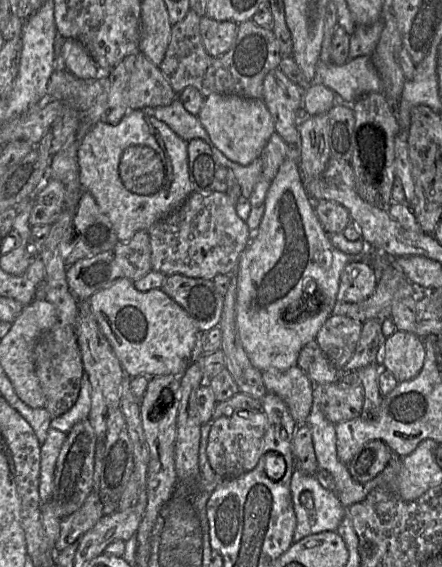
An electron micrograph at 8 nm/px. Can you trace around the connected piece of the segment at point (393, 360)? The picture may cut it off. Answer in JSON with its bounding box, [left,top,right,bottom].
[379,330,425,382]

